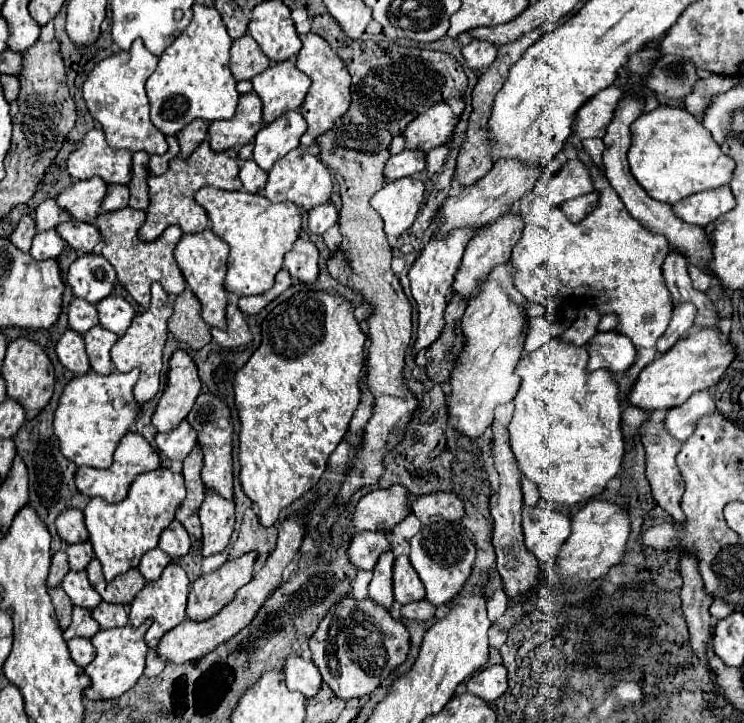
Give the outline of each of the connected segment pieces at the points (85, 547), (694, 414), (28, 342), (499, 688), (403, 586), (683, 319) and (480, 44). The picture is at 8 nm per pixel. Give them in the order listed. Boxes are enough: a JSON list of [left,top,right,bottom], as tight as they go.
[[67,541,93,571],[663,391,717,441],[1,335,55,419],[467,665,507,703],[393,555,425,605],[657,303,697,355],[463,41,497,71]]

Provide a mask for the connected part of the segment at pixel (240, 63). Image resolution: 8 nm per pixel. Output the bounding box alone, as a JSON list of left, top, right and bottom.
[229,33,271,81]

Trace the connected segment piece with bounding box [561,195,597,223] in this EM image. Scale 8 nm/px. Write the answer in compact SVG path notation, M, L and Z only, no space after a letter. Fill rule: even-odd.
M587 195L561 203L561 211L567 215L567 219L569 219L571 223L579 223L579 221L585 219L595 207L597 207L597 203L587 203Z

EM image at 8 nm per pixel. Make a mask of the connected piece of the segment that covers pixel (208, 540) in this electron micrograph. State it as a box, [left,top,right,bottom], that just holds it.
[199,489,235,557]

